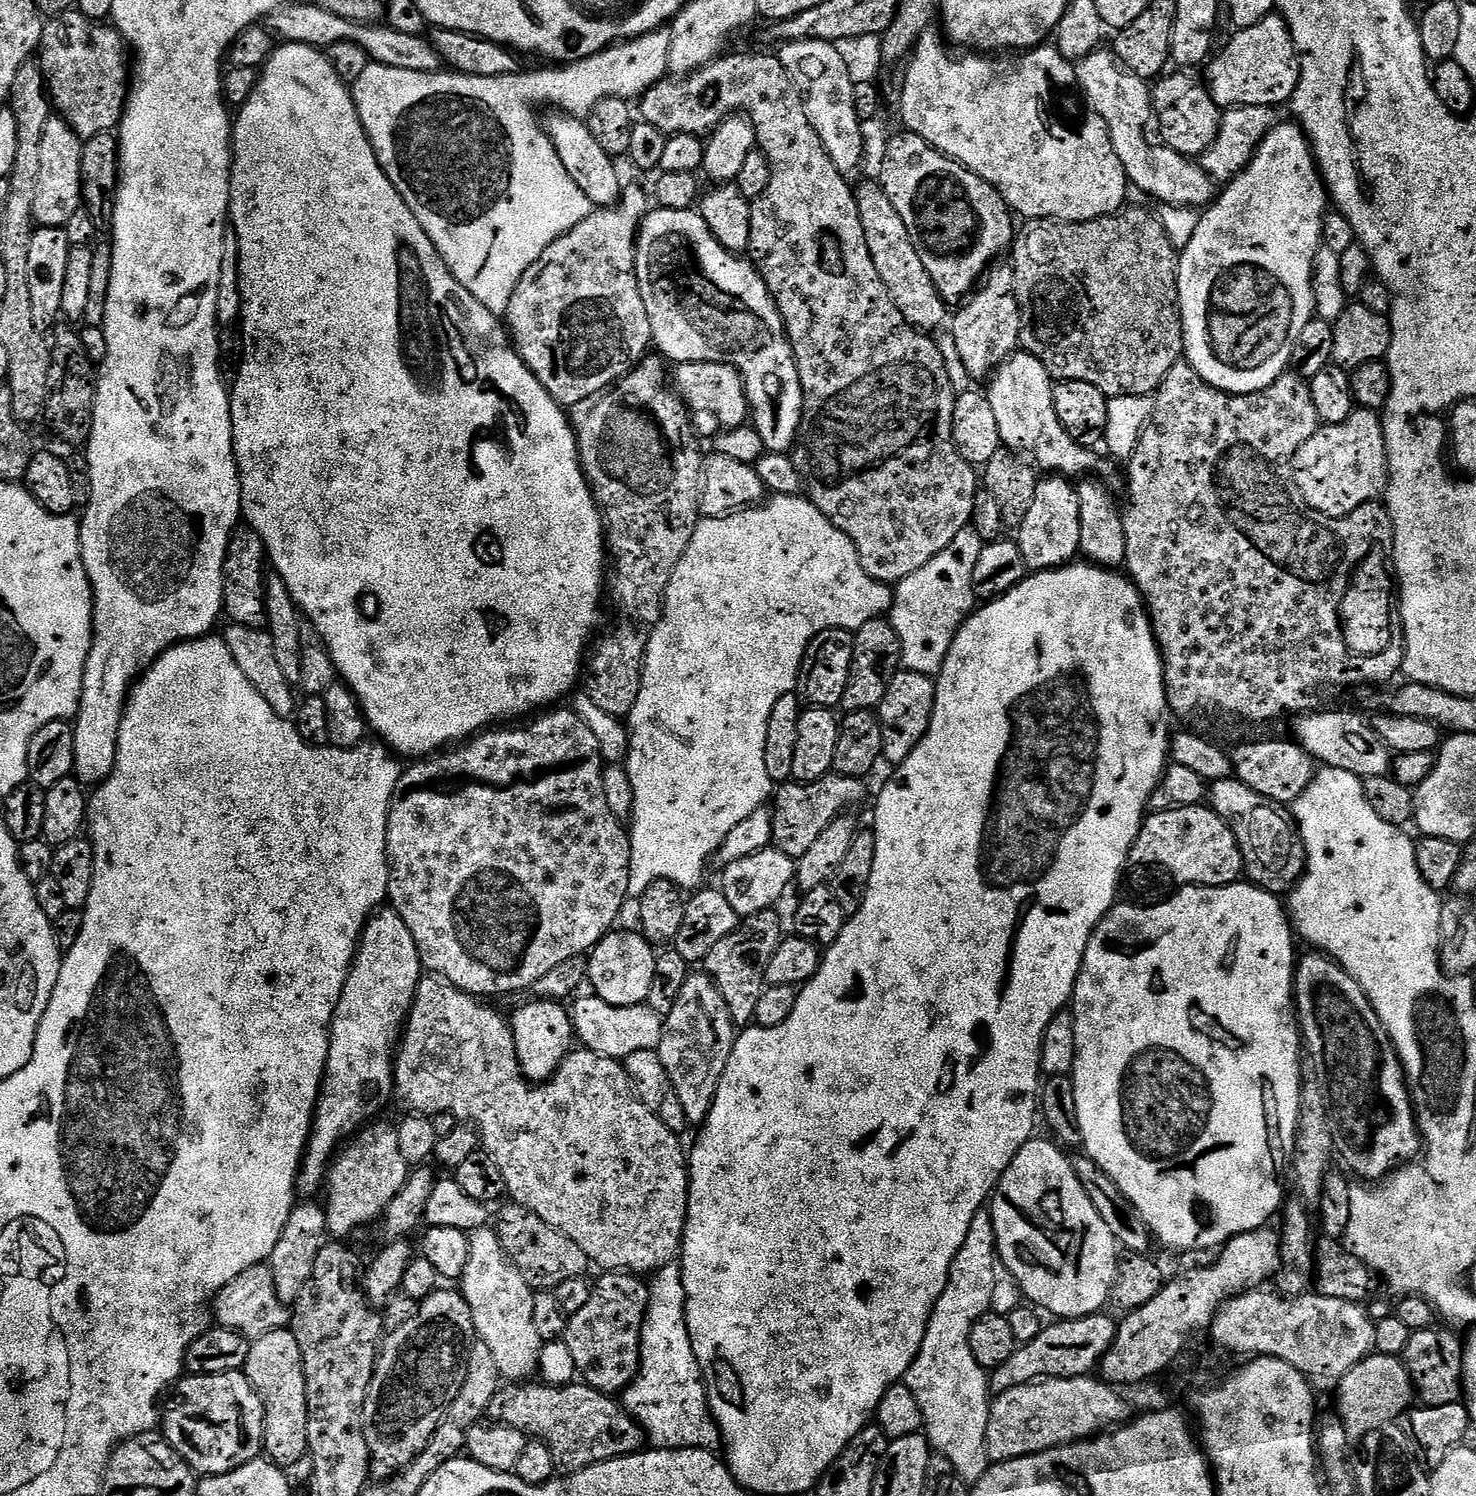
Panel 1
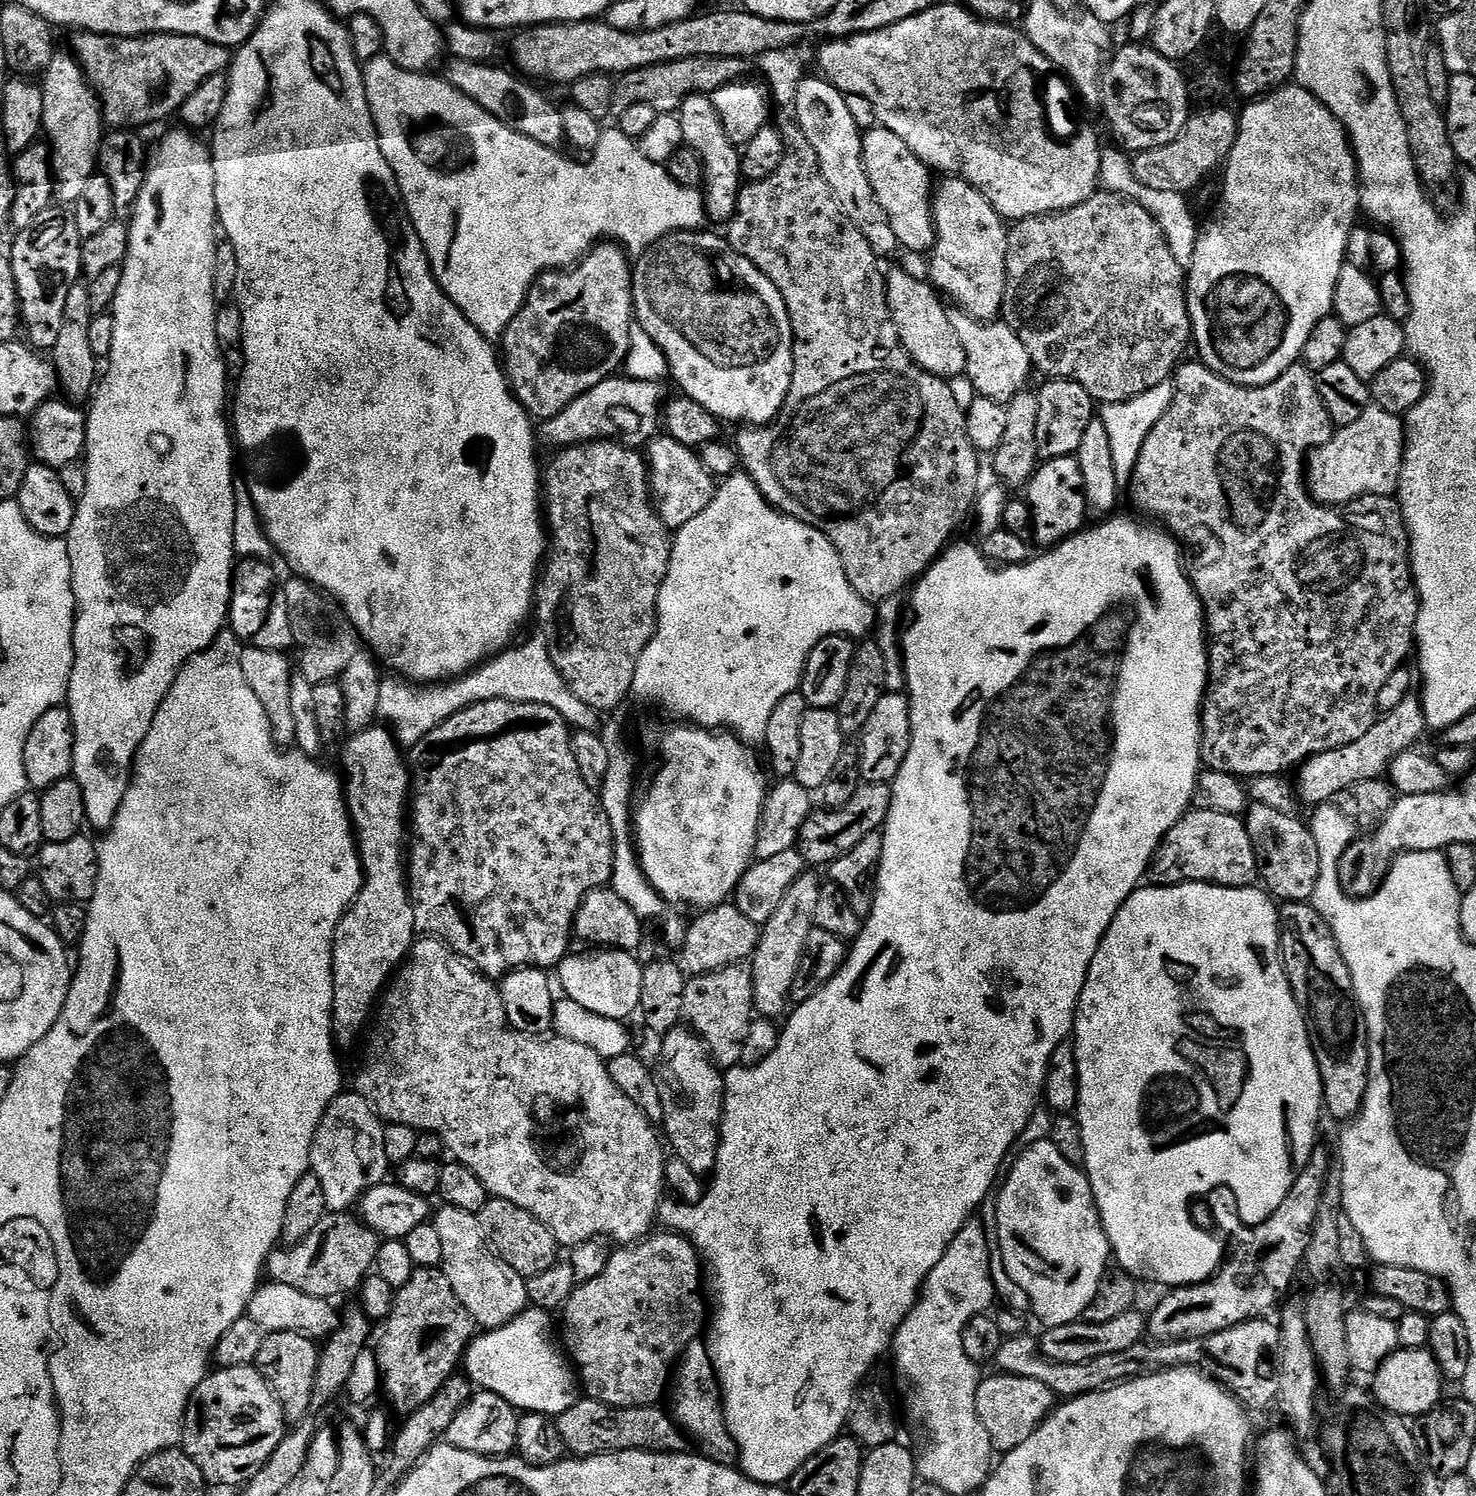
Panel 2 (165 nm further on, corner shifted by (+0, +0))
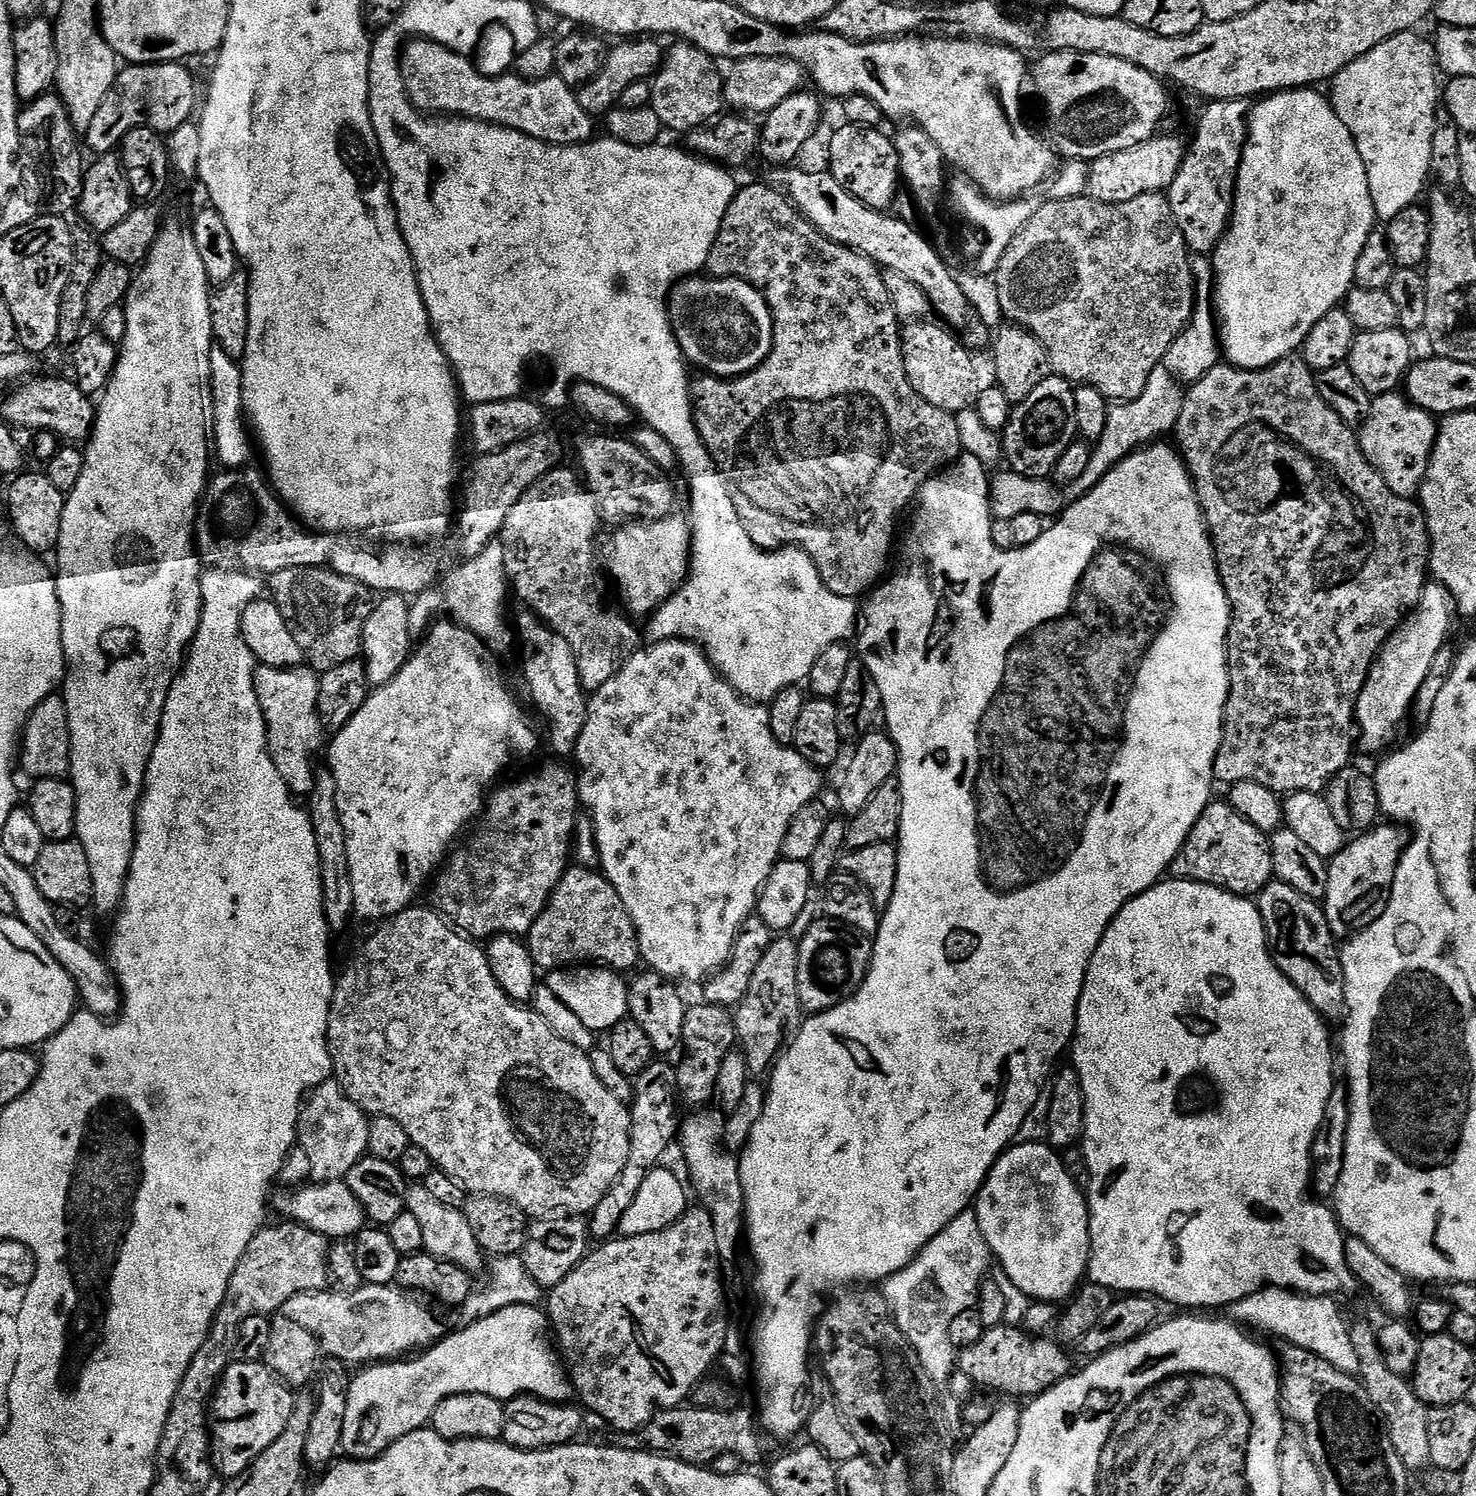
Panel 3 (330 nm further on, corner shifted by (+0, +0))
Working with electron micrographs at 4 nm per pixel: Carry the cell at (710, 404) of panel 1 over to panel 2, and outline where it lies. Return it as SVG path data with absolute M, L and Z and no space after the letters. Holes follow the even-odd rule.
M620 374L611 380L604 380L586 390L586 394L574 398L574 402L570 402L562 414L543 421L538 428L539 443L549 444L552 450L563 450L576 444L591 444L594 440L614 440L639 449L647 445L661 427L662 405L666 395L660 387L654 380L634 380Z

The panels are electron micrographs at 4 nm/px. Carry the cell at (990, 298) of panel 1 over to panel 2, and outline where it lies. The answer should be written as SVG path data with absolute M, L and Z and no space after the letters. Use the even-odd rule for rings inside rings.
M947 177L933 193L935 246L930 253L929 281L949 301L976 320L997 319L1003 311L1006 288L1006 250L1009 238L1004 218L985 196L960 177Z

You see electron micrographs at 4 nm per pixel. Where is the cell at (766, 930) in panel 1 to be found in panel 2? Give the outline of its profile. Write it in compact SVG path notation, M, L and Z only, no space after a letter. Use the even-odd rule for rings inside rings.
M731 964L710 974L691 977L684 985L682 1006L683 1019L700 1041L708 1048L708 1053L721 1070L732 1070L740 1064L746 1034L754 1019L754 986L752 974L747 967Z

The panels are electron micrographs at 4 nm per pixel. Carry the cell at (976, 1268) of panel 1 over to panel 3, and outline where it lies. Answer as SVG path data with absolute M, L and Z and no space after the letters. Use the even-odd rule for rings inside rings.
M969 1210L958 1214L958 1218L954 1218L954 1222L950 1222L950 1226L942 1230L942 1234L935 1236L903 1270L883 1281L882 1291L892 1307L896 1325L900 1327L910 1346L914 1346L926 1374L930 1374L937 1386L947 1385L958 1368L958 1349L951 1344L950 1324L958 1314L977 1307L980 1288L993 1267L991 1264L994 1264L992 1251L978 1226L975 1211Z

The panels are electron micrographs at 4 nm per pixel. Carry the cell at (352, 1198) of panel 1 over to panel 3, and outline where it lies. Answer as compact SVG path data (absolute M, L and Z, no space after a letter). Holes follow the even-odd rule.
M329 1082L312 1089L300 1110L298 1144L306 1150L306 1155L310 1158L310 1170L315 1183L343 1181L350 1170L354 1170L356 1163L368 1155L369 1119L368 1113L350 1102L350 1098L346 1098L340 1084Z

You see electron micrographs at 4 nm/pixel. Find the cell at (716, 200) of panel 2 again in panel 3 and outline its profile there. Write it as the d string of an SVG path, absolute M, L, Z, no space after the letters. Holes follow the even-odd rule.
M676 42L671 49L667 49L663 64L660 65L659 72L652 77L652 102L650 107L658 118L662 118L665 129L687 134L696 128L703 128L711 125L725 111L724 102L724 76L716 69L717 61L708 56L703 50L695 47L694 44Z

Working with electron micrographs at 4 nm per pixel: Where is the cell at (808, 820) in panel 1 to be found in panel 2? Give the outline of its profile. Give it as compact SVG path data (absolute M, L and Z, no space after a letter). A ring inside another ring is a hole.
M861 783L850 802L839 810L816 810L808 817L799 834L798 847L805 865L824 864L830 866L842 854L854 850L862 838L871 832L880 832L890 814L892 801L891 784Z

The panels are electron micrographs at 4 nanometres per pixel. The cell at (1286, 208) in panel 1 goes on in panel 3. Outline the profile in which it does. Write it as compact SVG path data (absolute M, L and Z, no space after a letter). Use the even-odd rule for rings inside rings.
M1312 86L1289 88L1286 92L1265 95L1257 104L1260 105L1257 108L1255 105L1248 117L1248 141L1244 144L1236 179L1232 219L1228 221L1228 230L1211 257L1212 270L1216 277L1214 309L1219 347L1222 349L1223 359L1238 368L1268 368L1274 362L1293 355L1303 345L1306 334L1314 330L1314 322L1318 322L1318 318L1326 318L1326 314L1337 308L1354 287L1354 266L1358 266L1358 254L1362 254L1366 238L1370 238L1378 224L1374 202L1370 198L1370 178L1366 178L1366 166L1362 166L1362 154L1358 154L1358 146L1350 130L1346 130L1346 122L1338 118L1338 114L1332 109L1331 99L1325 93L1323 96L1320 90Z

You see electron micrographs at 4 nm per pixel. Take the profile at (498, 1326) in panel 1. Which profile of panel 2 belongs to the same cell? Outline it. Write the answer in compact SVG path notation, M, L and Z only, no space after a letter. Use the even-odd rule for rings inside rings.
M449 1206L441 1207L441 1209L441 1212L439 1209L435 1213L434 1223L439 1236L442 1237L442 1258L444 1259L442 1270L450 1286L454 1286L454 1294L458 1302L462 1302L462 1306L466 1306L466 1310L472 1315L473 1325L480 1327L481 1324L481 1329L484 1330L506 1327L513 1318L522 1315L529 1307L525 1277L518 1275L509 1264L502 1262L500 1257L488 1249L488 1243L482 1238L482 1230L478 1230L476 1213Z

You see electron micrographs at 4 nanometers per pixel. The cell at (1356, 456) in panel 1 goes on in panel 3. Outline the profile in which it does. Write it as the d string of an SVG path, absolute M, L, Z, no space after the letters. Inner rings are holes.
M1394 391L1387 392L1385 396L1377 396L1373 399L1370 414L1366 418L1366 422L1360 425L1358 435L1362 454L1368 459L1372 469L1384 479L1386 486L1390 486L1390 490L1394 490L1396 496L1411 500L1419 497L1420 487L1428 479L1428 463L1436 445L1437 431L1437 417L1411 404L1408 397L1399 391Z

